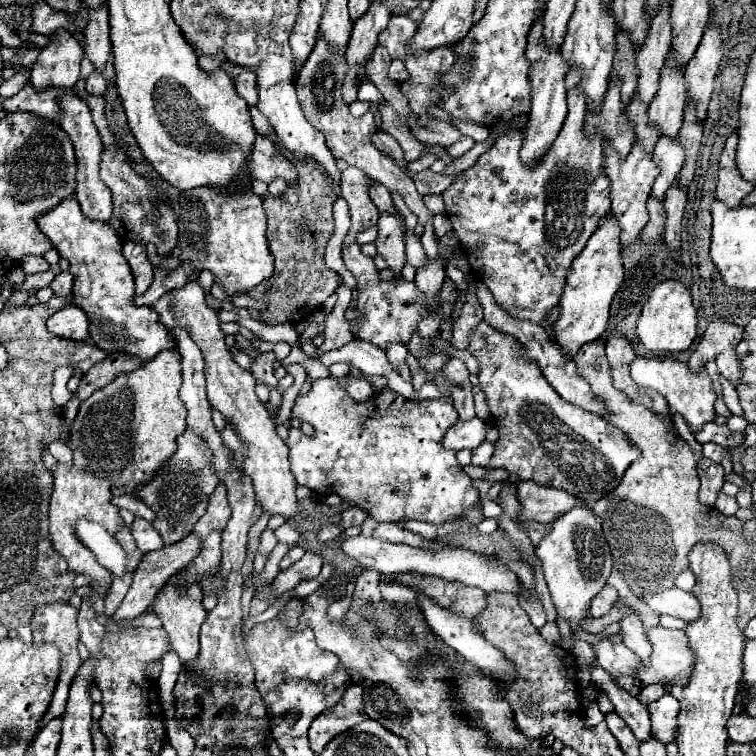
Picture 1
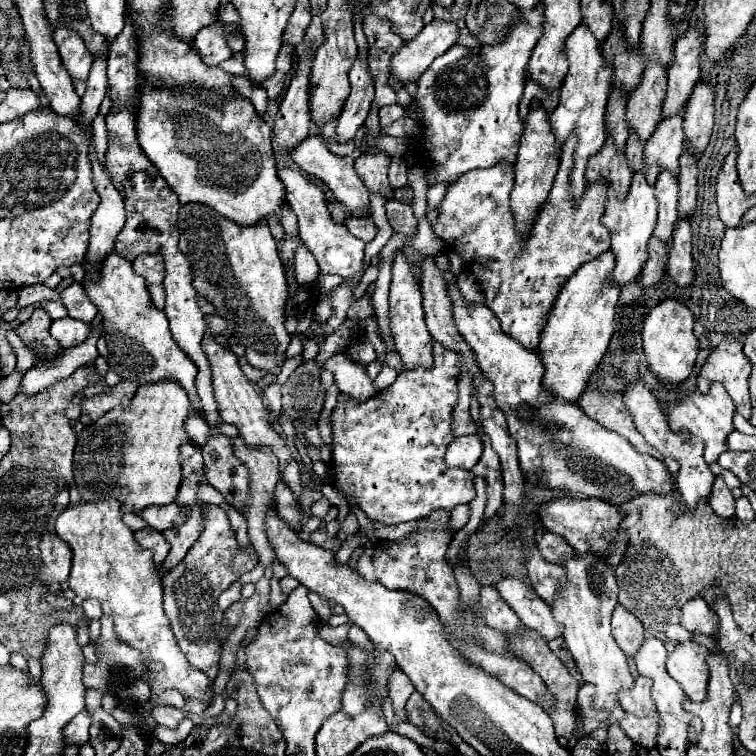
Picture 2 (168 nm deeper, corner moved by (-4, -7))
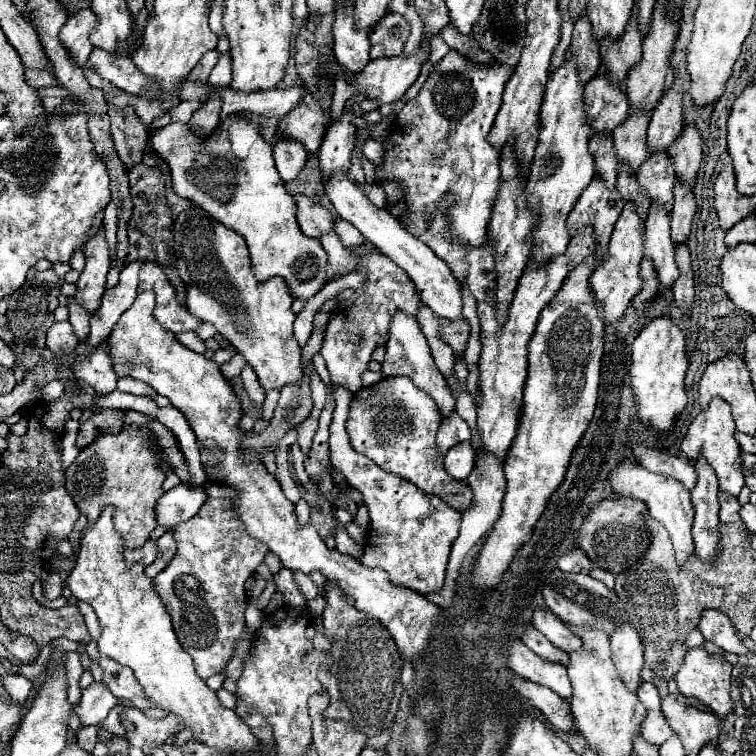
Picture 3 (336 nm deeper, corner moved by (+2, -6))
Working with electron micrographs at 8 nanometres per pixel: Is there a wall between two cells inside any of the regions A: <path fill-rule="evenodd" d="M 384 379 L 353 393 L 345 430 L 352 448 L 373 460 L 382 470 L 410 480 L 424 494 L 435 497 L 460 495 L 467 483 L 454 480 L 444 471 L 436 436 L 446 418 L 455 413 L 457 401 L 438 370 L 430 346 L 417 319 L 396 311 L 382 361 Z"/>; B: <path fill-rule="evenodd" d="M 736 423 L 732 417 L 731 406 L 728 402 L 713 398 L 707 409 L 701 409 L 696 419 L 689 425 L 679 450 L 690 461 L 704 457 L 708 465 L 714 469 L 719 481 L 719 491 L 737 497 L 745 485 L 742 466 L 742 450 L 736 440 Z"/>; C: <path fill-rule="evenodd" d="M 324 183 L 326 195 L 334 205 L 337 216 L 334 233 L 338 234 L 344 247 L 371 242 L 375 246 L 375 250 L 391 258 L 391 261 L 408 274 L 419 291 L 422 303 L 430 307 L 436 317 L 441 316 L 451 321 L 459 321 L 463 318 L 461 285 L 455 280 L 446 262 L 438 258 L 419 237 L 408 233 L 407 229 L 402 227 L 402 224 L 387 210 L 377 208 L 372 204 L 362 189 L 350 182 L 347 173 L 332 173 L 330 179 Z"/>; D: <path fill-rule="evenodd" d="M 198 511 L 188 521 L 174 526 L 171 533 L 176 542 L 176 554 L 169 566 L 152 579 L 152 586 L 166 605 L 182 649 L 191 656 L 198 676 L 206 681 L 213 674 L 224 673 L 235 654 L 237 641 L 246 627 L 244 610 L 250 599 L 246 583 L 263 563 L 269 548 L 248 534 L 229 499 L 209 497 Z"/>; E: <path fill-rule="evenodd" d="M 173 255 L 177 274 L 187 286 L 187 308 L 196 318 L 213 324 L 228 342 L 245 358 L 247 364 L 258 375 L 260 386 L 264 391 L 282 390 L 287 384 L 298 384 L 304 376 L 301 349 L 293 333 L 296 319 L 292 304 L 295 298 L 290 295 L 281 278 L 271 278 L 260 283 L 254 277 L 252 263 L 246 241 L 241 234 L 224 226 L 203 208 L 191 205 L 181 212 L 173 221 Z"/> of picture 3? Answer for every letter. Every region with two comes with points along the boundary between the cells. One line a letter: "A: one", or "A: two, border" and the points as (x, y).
A: two, border (385, 377), (406, 375), (433, 400), (443, 420)
B: one
C: two, border (336, 217), (349, 221), (366, 241)
D: one
E: one

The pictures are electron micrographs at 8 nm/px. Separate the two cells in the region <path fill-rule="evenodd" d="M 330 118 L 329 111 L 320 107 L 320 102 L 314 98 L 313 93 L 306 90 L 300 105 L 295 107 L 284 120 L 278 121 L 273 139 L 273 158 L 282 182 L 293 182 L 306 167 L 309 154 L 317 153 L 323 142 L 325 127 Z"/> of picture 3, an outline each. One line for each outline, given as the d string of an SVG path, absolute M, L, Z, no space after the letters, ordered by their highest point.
M306 90L300 105L284 120L278 121L273 141L296 141L304 145L309 154L315 154L323 142L325 127L330 118L329 111L320 107L320 102L314 98L313 93Z
M280 140L273 143L273 158L278 175L284 183L293 182L306 167L309 152L304 145L290 140Z

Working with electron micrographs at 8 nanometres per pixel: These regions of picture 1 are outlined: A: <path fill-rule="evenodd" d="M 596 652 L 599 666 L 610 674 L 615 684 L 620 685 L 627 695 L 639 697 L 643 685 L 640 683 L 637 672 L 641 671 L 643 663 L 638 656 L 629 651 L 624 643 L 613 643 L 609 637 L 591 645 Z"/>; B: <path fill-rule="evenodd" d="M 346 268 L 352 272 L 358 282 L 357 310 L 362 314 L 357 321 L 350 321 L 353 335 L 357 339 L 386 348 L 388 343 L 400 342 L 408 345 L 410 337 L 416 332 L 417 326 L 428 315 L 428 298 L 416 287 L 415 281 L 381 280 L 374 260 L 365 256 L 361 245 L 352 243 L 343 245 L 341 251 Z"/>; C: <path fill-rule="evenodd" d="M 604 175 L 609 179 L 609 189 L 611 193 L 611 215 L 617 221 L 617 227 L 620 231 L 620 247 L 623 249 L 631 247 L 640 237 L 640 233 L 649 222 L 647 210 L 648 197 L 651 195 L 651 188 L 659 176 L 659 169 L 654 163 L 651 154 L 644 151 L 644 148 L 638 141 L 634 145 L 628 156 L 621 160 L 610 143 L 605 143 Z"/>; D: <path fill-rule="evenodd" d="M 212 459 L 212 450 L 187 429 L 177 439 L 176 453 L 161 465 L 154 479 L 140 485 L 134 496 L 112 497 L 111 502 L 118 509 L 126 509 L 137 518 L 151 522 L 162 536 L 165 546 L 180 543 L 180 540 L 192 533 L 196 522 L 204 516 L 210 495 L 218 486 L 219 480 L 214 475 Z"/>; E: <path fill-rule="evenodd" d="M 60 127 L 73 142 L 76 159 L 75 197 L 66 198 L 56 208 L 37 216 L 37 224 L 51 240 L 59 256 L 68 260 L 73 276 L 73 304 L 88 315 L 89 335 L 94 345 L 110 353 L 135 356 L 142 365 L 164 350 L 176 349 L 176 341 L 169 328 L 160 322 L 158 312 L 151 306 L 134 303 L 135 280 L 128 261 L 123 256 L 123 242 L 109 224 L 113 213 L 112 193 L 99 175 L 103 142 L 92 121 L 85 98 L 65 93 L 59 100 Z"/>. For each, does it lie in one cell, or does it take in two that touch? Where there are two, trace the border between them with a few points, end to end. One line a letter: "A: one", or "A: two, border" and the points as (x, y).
A: one
B: one
C: one
D: two, border (135, 496), (139, 497), (154, 510), (156, 515), (152, 522)
E: two, border (75, 196), (80, 210), (89, 219), (108, 222)

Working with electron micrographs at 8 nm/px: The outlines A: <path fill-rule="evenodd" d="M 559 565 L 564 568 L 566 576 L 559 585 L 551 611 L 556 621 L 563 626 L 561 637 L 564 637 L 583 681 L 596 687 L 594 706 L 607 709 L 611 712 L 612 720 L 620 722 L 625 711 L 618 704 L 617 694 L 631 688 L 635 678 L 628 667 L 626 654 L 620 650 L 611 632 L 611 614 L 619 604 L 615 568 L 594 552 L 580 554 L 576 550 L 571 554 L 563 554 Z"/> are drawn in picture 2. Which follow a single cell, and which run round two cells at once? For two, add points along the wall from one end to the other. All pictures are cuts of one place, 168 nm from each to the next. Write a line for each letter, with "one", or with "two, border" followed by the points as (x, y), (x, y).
A: one

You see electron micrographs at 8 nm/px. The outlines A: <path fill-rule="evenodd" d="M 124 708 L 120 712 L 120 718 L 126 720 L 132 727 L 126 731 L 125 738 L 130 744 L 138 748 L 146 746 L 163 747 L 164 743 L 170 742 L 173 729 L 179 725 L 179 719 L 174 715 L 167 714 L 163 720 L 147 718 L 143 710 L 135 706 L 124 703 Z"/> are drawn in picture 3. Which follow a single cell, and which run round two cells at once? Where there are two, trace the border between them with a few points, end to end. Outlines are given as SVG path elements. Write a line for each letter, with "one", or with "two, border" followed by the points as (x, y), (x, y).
A: one

